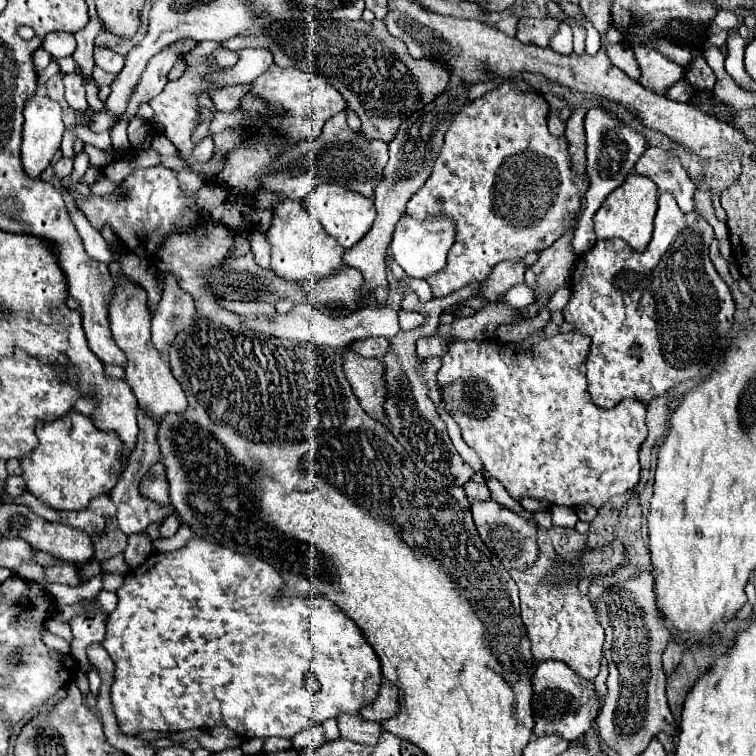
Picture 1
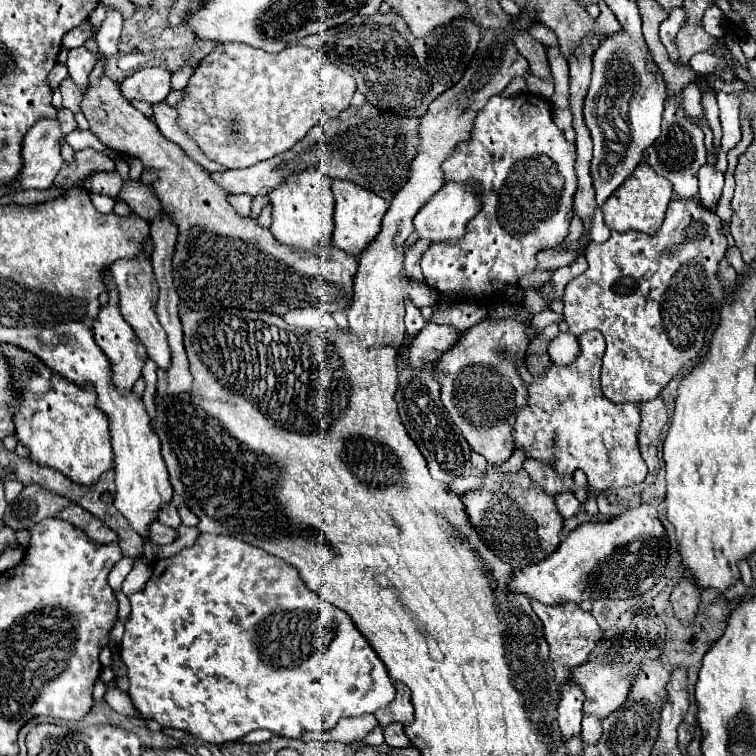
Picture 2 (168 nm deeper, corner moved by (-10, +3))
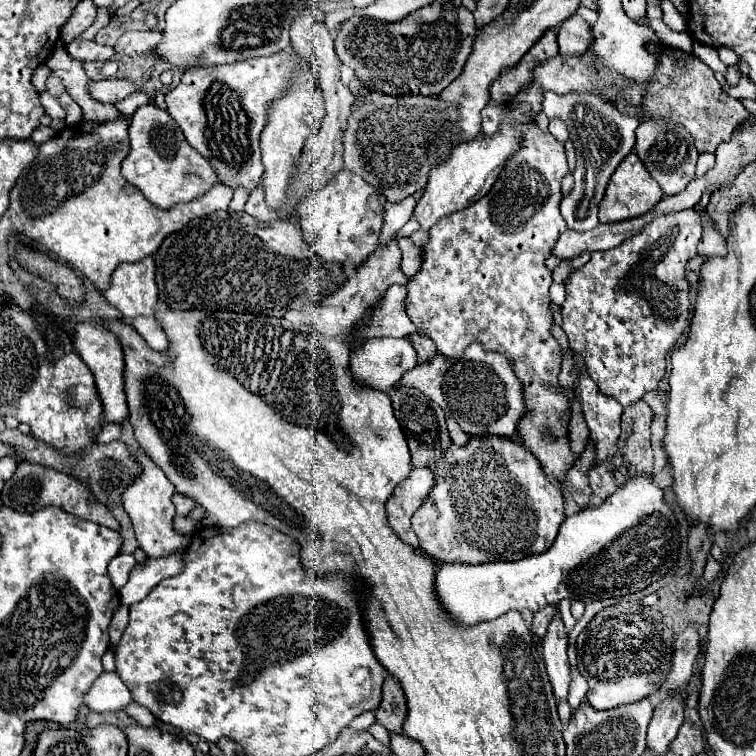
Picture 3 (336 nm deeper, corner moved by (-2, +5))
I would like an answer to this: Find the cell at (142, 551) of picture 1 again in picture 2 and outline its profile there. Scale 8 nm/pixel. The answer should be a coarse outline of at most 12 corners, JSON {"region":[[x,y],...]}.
{"region":[[153,522],[149,542],[171,544],[177,530],[161,522]]}

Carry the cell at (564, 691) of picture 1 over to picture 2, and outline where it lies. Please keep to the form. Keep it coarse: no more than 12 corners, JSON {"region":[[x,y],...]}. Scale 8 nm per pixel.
{"region":[[633,628],[599,640],[571,670],[583,712],[607,718],[631,692],[633,672],[657,660]]}

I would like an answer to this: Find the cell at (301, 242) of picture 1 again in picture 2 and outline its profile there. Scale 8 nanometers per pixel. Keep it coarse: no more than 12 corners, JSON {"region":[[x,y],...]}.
{"region":[[325,170],[289,174],[267,196],[277,242],[331,242]]}

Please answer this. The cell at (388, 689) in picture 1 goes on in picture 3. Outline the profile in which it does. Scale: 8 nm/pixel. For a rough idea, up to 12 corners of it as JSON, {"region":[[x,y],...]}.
{"region":[[393,676],[383,682],[375,718],[399,734],[407,716],[405,694]]}

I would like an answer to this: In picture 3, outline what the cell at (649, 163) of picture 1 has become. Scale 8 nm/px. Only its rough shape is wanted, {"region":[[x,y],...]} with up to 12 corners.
{"region":[[669,120],[637,128],[635,154],[667,196],[695,178],[691,134]]}

